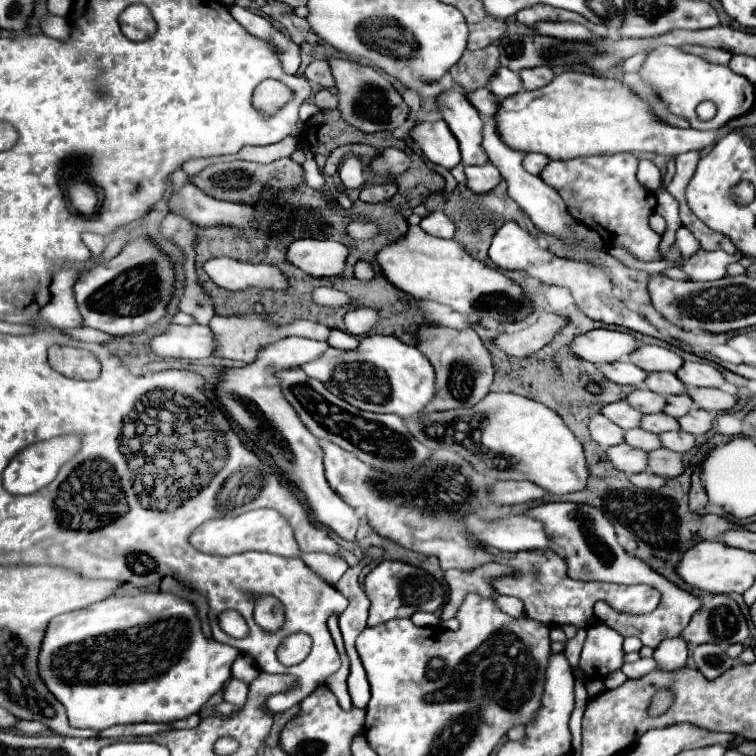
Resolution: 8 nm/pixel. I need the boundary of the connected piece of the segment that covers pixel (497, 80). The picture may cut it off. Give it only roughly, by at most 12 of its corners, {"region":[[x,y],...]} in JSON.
{"region":[[500,67],[488,87],[500,99],[524,89],[520,75]]}

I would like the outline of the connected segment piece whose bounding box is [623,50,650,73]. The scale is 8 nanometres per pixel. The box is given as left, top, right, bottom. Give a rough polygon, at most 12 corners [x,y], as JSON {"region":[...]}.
{"region":[[644,51],[627,59],[625,73],[637,72],[650,51]]}

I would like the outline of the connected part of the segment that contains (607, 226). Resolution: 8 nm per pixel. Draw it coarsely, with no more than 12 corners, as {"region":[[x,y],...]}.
{"region":[[632,153],[550,161],[540,177],[608,245],[664,259]]}

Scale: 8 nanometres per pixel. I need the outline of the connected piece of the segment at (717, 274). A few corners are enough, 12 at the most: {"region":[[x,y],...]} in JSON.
{"region":[[704,251],[682,267],[692,281],[726,277],[744,253]]}

